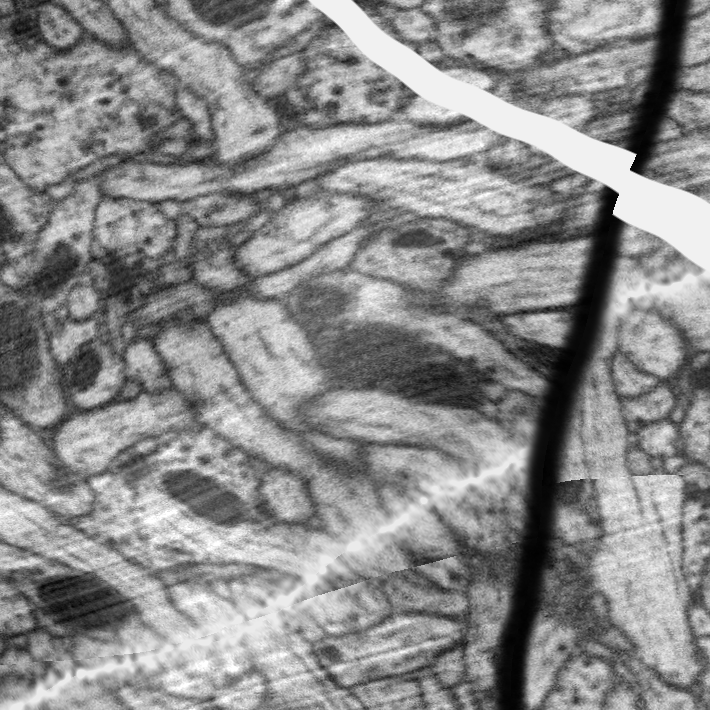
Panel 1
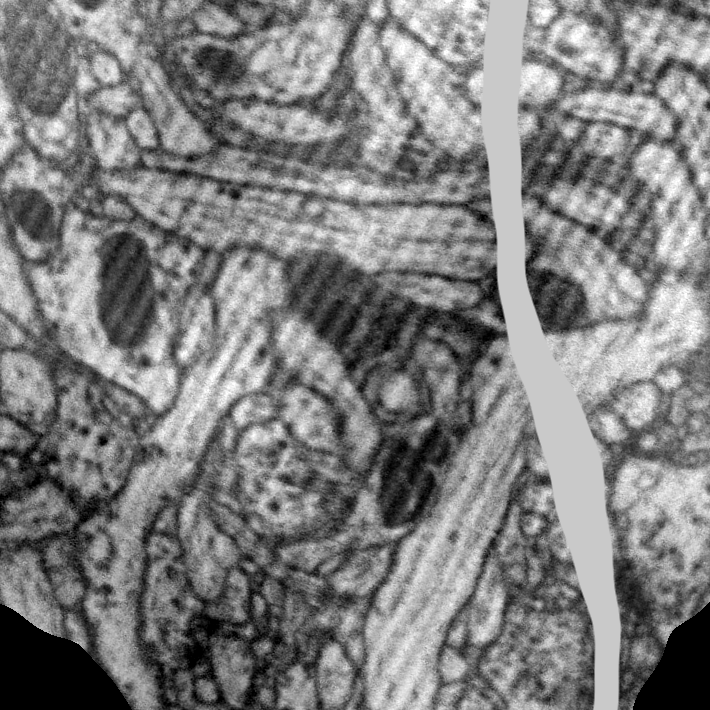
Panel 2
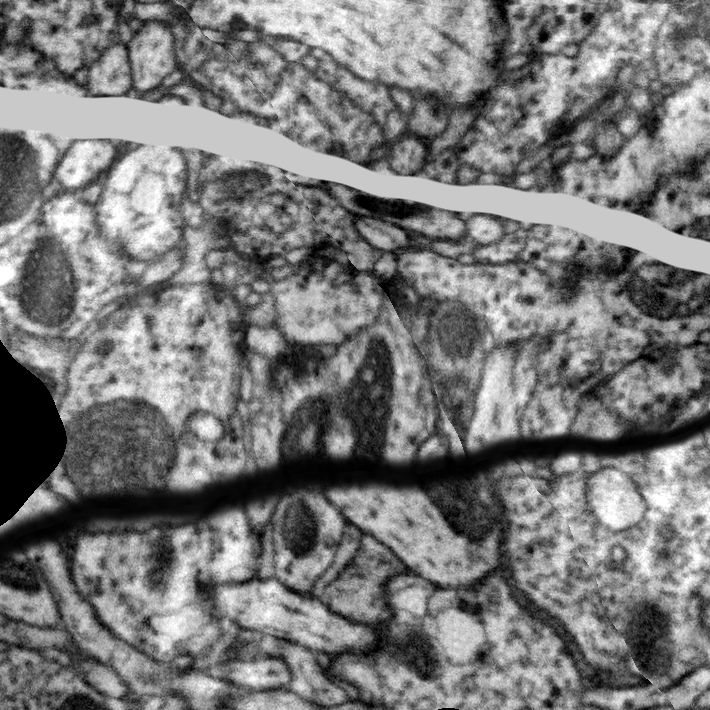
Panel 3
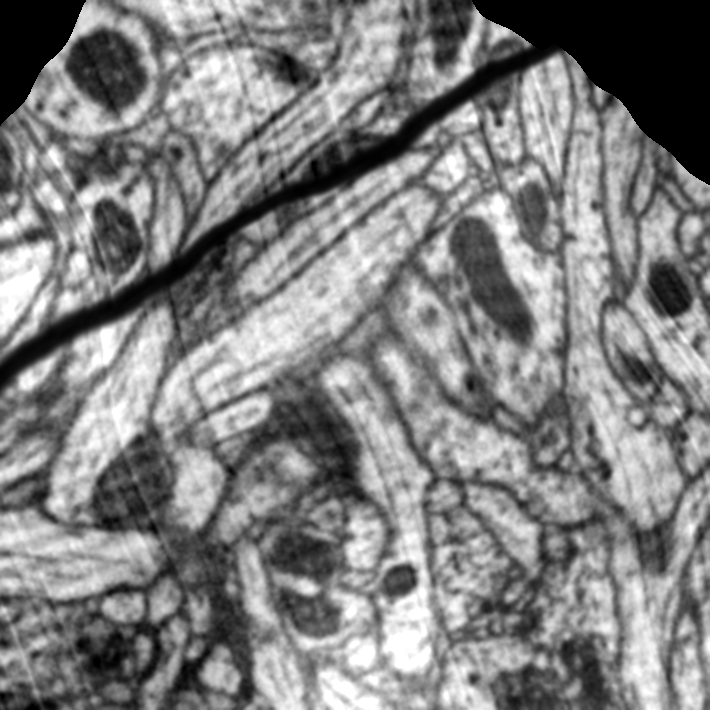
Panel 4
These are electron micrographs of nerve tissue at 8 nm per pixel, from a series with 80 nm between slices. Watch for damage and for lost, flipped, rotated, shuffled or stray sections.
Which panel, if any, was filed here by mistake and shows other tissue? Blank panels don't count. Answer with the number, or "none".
3

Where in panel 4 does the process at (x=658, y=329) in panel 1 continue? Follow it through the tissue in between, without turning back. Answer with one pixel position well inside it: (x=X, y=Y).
(x=123, y=607)

